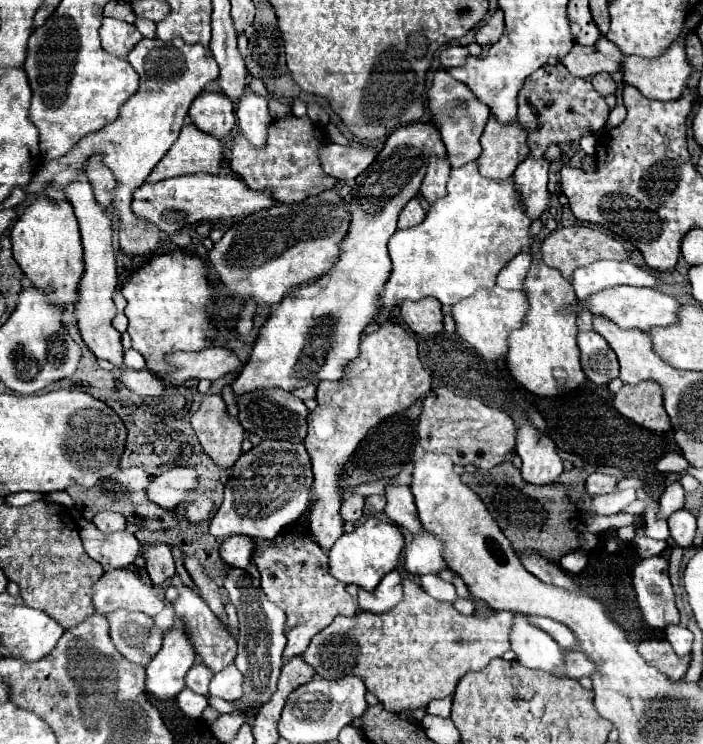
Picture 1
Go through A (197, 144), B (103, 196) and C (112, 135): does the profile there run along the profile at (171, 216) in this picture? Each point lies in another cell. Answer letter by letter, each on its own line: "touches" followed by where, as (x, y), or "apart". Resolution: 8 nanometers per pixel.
A: touches (183, 174)
B: apart
C: touches (145, 218)

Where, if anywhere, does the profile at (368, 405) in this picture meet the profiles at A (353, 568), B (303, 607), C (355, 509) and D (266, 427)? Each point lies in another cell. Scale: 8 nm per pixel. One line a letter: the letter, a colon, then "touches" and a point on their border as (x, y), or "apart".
A: touches (334, 542)
B: touches (315, 539)
C: touches (340, 510)
D: touches (306, 426)

